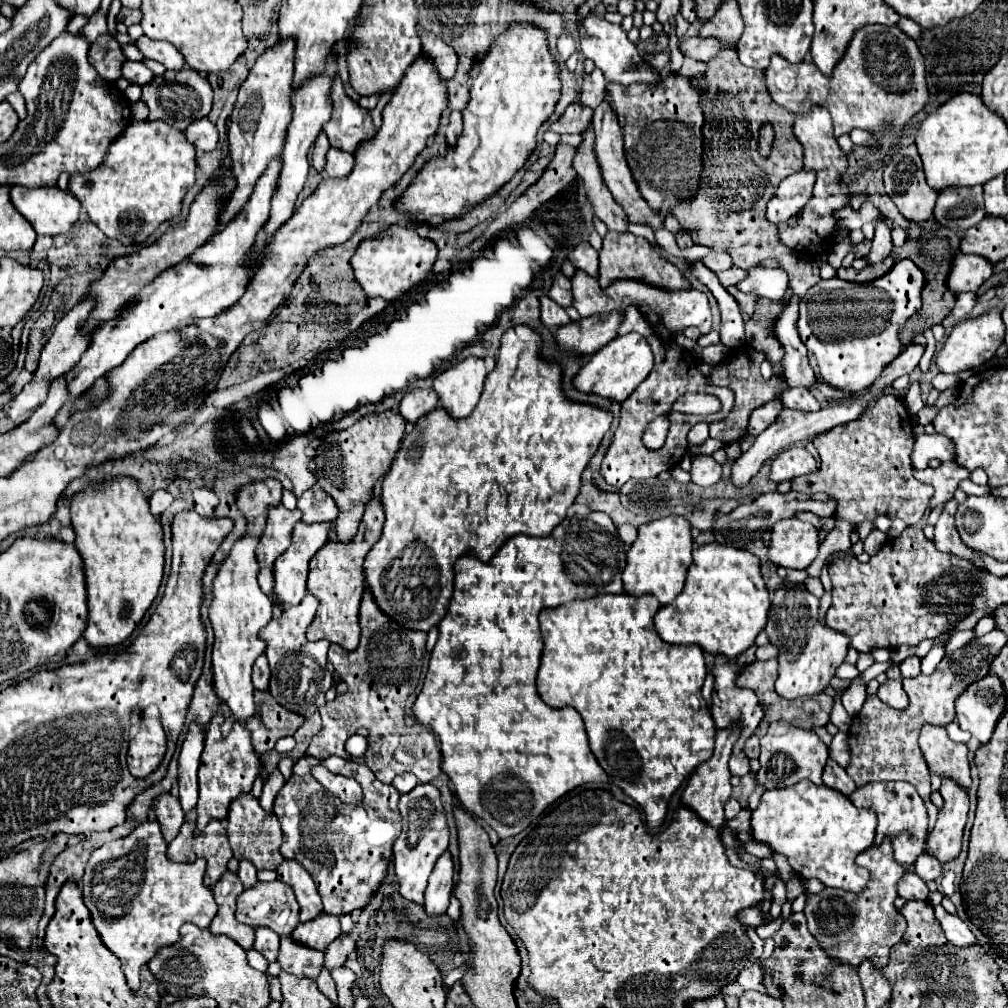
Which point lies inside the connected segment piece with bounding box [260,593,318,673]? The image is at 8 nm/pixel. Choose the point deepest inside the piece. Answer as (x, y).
(288, 634)

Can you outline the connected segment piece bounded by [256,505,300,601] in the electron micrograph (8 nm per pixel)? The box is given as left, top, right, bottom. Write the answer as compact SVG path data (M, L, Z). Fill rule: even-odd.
M276 505L268 509L268 525L260 537L256 547L256 559L260 563L258 583L260 589L274 601L274 561L282 555L290 545L292 527L300 521L300 509L288 511L284 505Z

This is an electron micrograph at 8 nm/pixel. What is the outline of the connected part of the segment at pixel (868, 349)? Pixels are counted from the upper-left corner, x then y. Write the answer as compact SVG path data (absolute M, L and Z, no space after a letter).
M910 259L896 263L886 275L866 285L838 277L818 281L802 297L800 317L796 321L816 377L844 393L856 393L872 385L882 369L902 351L898 331L908 317L920 311L922 287L924 275Z

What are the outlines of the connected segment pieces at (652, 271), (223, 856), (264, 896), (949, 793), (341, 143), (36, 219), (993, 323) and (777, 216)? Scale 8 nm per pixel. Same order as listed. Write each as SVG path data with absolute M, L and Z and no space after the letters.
M608 233L600 249L600 279L598 279L600 287L606 289L612 281L618 281L618 279L636 279L666 291L692 289L692 283L678 271L678 267L674 267L664 257L660 257L646 239L636 237L632 233Z
M210 821L200 835L190 835L190 825L182 825L180 835L168 845L168 857L178 863L192 863L198 857L204 857L208 863L204 885L212 889L228 871L228 861L232 859L226 825L222 821Z
M258 881L238 897L236 919L244 925L268 927L276 935L288 937L300 923L292 887L282 881Z
M942 781L940 795L944 797L944 807L926 837L926 851L940 863L948 863L956 859L962 849L962 831L968 819L968 793L964 793L960 785L952 785L952 781Z
M340 77L334 79L332 99L334 99L334 111L332 119L324 125L324 133L334 149L354 153L360 143L370 141L376 135L372 117L366 109L358 107L346 97Z
M12 187L14 207L32 223L38 235L68 233L80 217L80 201L58 187Z
M990 309L990 311L982 313L980 317L960 321L960 325L956 325L952 329L942 351L936 357L940 371L942 373L960 373L964 369L980 367L982 363L992 359L992 353L996 353L996 349L1004 343L1004 331L1006 331L1006 327L1002 321L1002 313L998 309Z
M804 169L786 177L780 183L776 195L768 201L768 213L766 213L768 221L778 225L778 223L786 223L790 217L798 215L812 197L814 181L816 181L816 175L812 171L804 171Z

